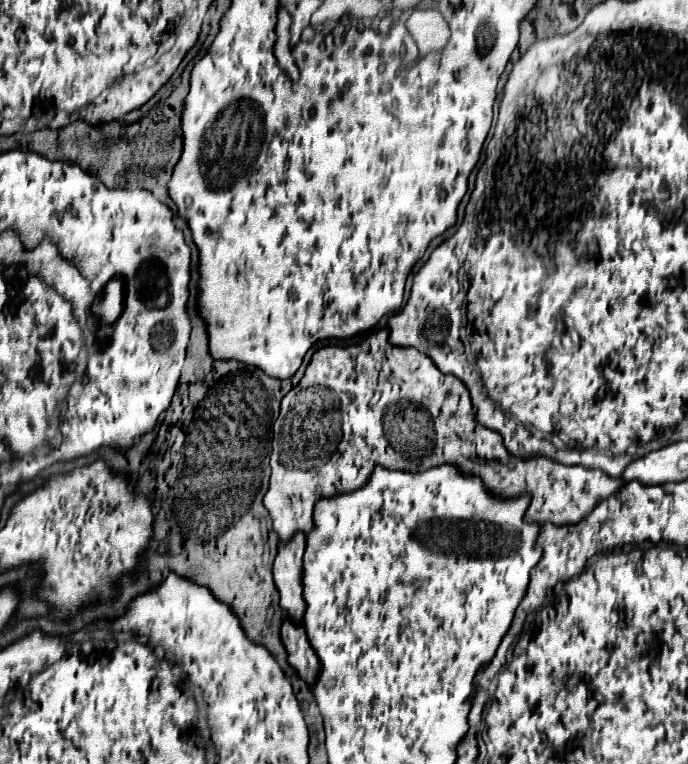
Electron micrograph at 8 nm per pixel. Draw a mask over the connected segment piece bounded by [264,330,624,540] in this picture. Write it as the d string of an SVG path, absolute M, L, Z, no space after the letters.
M378 330L376 340L368 338L358 346L324 346L314 352L300 384L282 400L276 430L278 432L272 438L270 456L272 476L270 488L264 496L264 506L272 516L274 530L280 540L292 538L292 534L298 530L312 530L314 504L320 498L358 490L368 482L374 466L418 472L448 462L458 466L462 472L478 474L484 484L498 496L510 498L520 496L520 492L530 492L532 502L526 512L526 520L538 524L552 522L556 526L580 522L588 512L592 512L600 498L608 498L624 486L620 478L608 478L608 474L600 470L564 466L540 456L518 458L510 454L502 444L502 436L476 420L476 410L470 402L466 384L454 376L442 374L434 362L420 354L416 348L392 346L388 342L388 330Z

